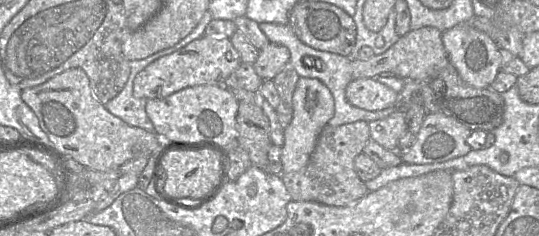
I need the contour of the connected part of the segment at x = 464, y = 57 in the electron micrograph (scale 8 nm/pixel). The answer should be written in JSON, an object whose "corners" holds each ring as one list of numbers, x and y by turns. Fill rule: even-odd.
{"corners":[[471,23,457,25,442,32,441,36,448,61,461,79,476,88,489,88,501,70,499,48,491,37,476,29]]}

